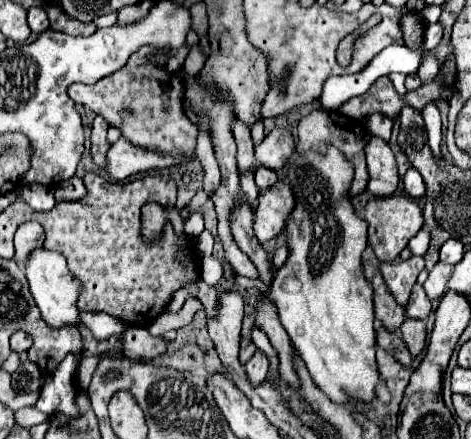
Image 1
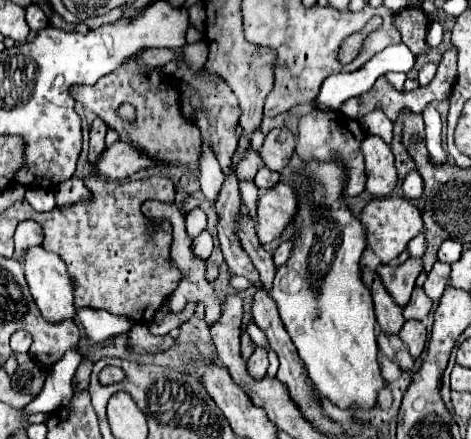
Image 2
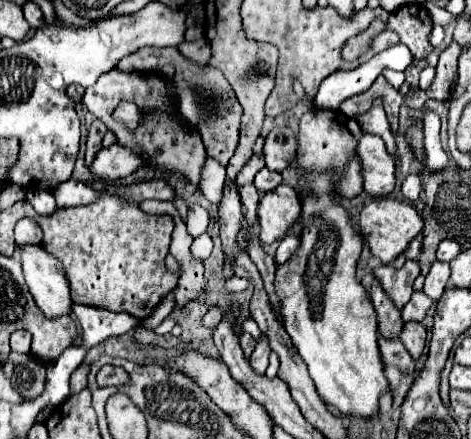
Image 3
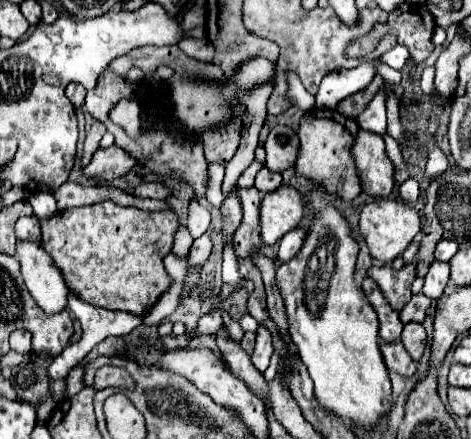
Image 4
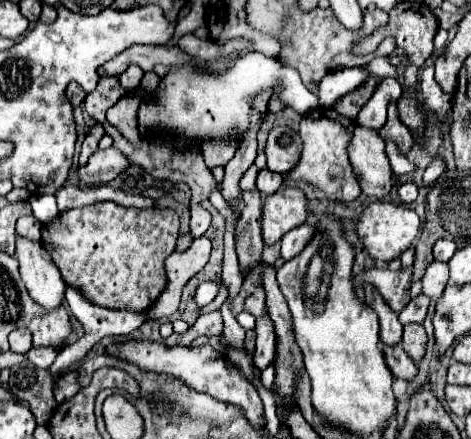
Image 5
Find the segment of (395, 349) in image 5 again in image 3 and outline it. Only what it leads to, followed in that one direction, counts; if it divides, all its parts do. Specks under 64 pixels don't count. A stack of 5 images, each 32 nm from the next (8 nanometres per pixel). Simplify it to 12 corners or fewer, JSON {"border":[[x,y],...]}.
{"border":[[380,336],[382,360],[402,374],[414,372],[414,360],[396,340]]}

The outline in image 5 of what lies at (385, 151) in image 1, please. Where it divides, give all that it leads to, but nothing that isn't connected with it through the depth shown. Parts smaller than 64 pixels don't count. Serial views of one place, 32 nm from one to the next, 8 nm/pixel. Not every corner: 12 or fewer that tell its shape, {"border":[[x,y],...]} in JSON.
{"border":[[356,124],[348,156],[362,192],[382,200],[392,168],[376,130]]}

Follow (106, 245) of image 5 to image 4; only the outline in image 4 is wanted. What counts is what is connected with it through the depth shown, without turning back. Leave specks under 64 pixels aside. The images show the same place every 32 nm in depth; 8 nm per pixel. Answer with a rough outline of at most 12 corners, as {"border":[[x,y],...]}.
{"border":[[170,210],[39,220],[68,288],[144,316],[170,286]]}

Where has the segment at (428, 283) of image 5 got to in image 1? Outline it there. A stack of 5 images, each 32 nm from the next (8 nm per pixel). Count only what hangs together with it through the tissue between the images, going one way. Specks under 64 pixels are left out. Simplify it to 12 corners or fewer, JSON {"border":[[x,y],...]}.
{"border":[[438,262],[424,282],[430,300],[444,294],[452,266]]}

